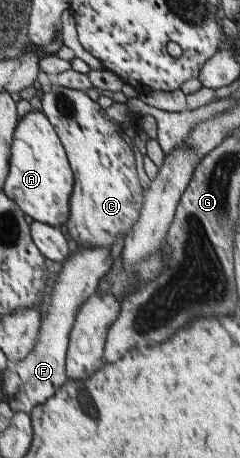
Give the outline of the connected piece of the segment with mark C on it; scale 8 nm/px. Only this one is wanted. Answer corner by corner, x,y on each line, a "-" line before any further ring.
53,84
45,90
41,103
42,112
54,125
75,173
71,213
66,225
69,235
78,245
111,248
117,235
127,235
140,220
143,187
137,179
137,155
123,141
119,127
105,110
84,91

